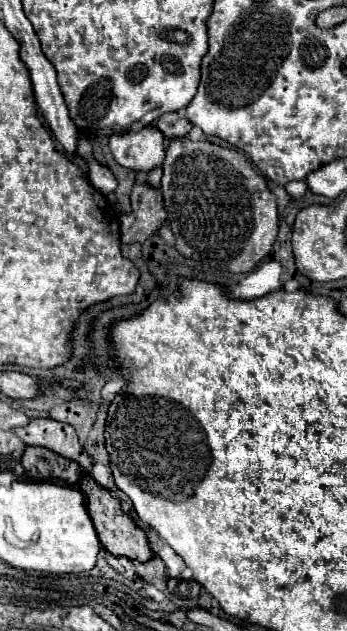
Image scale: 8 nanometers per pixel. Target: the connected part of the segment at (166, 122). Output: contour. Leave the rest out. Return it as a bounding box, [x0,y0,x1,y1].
[156,112,192,140]

